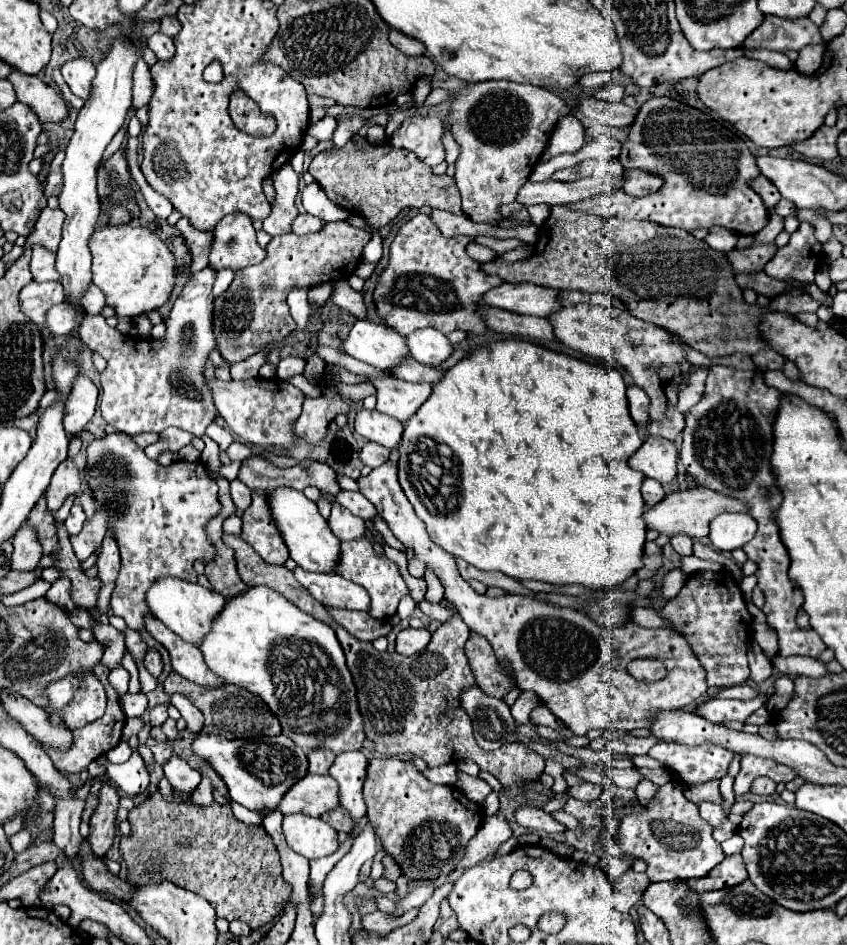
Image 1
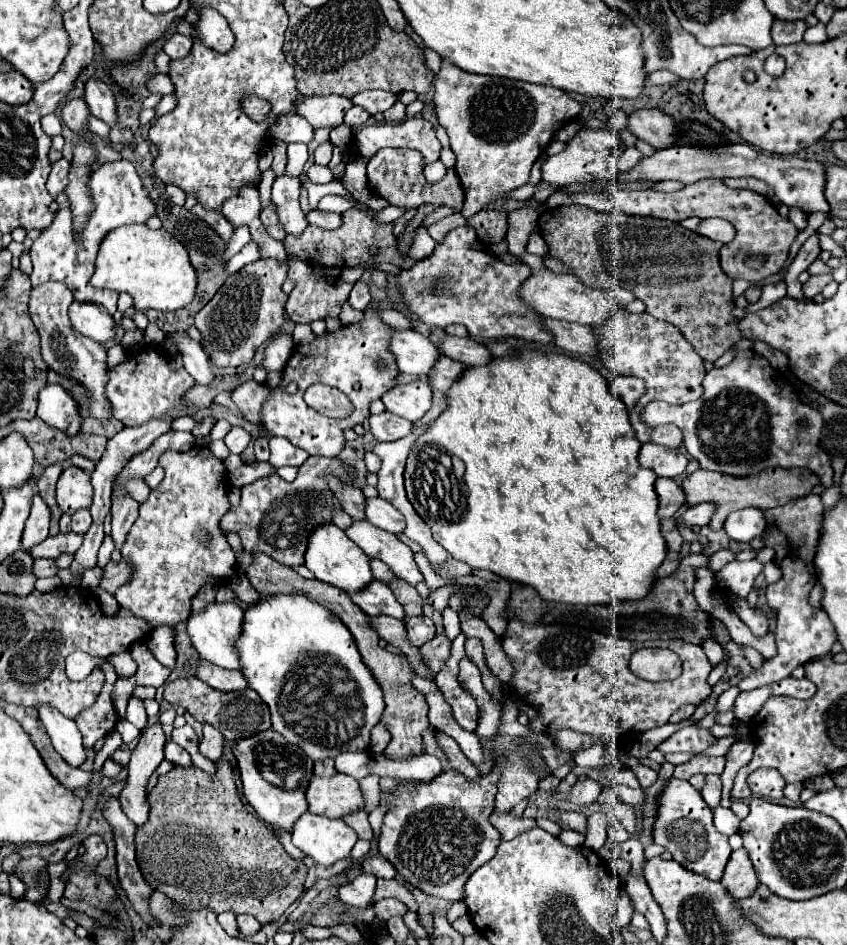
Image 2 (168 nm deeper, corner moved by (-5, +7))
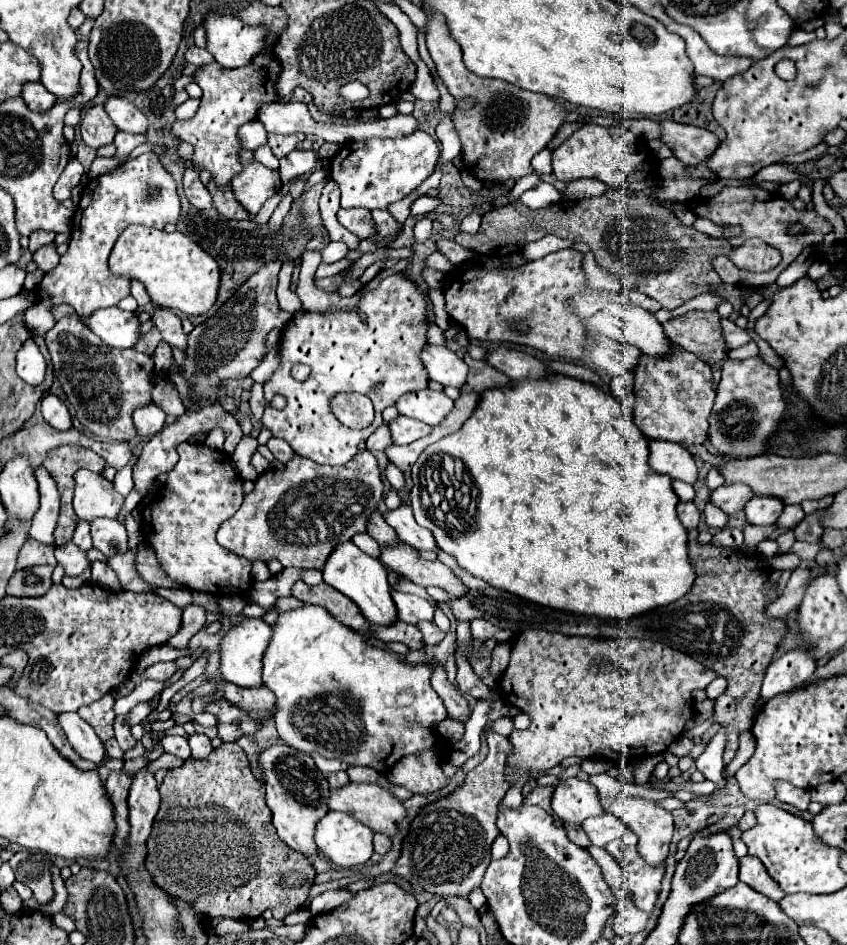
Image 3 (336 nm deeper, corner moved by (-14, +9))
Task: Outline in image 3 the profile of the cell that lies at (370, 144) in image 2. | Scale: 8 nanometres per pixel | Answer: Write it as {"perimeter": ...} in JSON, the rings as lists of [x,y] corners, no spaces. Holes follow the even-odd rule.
{"perimeter":[[[422,129],[414,135],[398,139],[370,139],[344,143],[330,161],[330,177],[338,183],[342,193],[342,207],[386,209],[390,203],[404,199],[424,179],[428,179],[440,155],[438,143]]]}

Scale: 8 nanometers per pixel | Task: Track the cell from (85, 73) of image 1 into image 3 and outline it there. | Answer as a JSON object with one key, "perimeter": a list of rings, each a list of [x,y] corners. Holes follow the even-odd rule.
{"perimeter":[[[110,97],[104,107],[120,131],[126,131],[126,133],[146,133],[148,131],[146,115],[140,109],[136,109],[132,101],[124,97]]]}

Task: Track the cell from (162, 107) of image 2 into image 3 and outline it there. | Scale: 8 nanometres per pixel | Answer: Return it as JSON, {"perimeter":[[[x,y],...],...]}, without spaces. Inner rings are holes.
{"perimeter":[[[190,97],[188,101],[184,101],[182,105],[176,107],[176,117],[178,117],[178,119],[190,119],[190,117],[194,117],[198,105],[200,105],[200,99],[192,99],[192,97]]]}

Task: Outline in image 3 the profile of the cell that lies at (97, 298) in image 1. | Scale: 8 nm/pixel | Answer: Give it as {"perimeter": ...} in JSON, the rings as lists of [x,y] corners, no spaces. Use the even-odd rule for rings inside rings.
{"perimeter":[[[142,153],[122,163],[116,171],[90,179],[84,187],[78,211],[72,221],[72,235],[66,255],[60,257],[56,269],[48,271],[38,287],[38,301],[24,313],[24,325],[32,337],[46,335],[56,319],[52,307],[62,303],[72,305],[78,315],[88,317],[96,309],[112,307],[120,299],[130,295],[128,275],[114,275],[108,267],[108,255],[128,225],[146,225],[164,229],[166,223],[176,223],[180,217],[180,197],[176,193],[176,181],[164,169],[156,153]]]}

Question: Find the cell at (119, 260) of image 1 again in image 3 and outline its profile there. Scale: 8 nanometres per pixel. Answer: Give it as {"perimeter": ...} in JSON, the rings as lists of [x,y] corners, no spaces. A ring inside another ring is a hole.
{"perimeter":[[[130,225],[110,253],[110,269],[114,273],[128,273],[130,279],[140,279],[154,305],[178,309],[192,317],[204,315],[216,303],[220,289],[220,267],[216,259],[178,231],[166,233]]]}

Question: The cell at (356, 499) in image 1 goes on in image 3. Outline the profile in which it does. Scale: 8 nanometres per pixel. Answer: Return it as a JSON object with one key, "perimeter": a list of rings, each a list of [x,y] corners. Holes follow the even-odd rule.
{"perimeter":[[[400,505],[398,509],[388,511],[388,513],[384,515],[384,519],[386,519],[388,525],[392,525],[392,527],[396,529],[400,541],[412,545],[412,547],[418,549],[418,551],[438,553],[438,545],[436,545],[432,533],[416,523],[416,519],[412,517],[410,505]]]}

